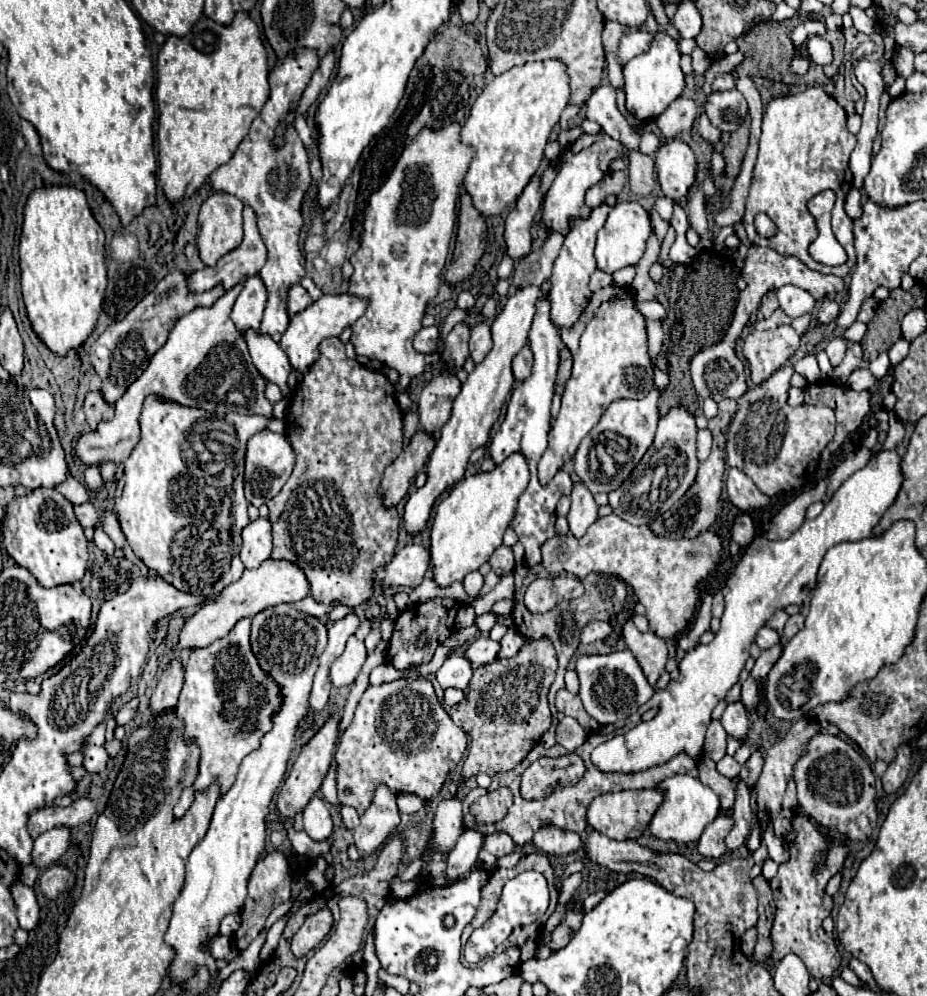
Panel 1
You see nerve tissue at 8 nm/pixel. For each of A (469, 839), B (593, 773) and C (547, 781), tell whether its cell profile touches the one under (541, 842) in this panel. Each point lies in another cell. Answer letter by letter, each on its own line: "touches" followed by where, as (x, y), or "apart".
A: apart
B: touches (558, 828)
C: apart

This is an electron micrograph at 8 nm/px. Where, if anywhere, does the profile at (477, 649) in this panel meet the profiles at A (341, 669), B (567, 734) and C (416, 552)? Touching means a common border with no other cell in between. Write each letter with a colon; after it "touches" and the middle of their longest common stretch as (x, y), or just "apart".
A: apart
B: apart
C: apart

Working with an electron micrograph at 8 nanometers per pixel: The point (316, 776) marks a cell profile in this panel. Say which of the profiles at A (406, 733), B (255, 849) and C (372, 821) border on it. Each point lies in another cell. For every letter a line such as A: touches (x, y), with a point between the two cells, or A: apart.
A: touches (337, 746)
B: touches (279, 784)
C: apart

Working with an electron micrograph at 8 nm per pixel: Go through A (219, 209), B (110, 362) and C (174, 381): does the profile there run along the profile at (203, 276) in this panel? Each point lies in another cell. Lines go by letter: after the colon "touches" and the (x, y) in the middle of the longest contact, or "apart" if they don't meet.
A: touches (235, 246)
B: touches (203, 290)
C: touches (233, 286)

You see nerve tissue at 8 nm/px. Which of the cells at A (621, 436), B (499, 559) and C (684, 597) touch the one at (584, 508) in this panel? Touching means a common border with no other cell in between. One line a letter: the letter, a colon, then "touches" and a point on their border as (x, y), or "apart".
A: touches (587, 487)
B: apart
C: touches (585, 532)

